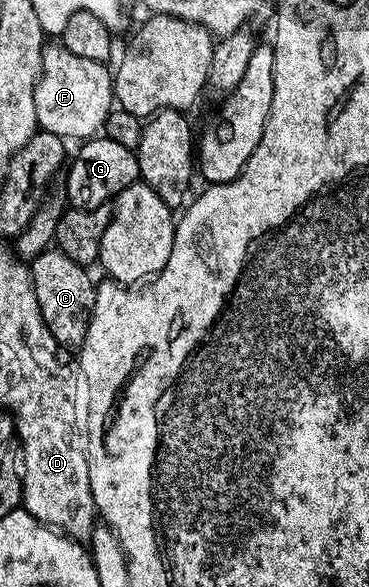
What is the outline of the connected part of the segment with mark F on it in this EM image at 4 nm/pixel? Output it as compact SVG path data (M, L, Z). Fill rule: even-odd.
M60 44L46 45L43 52L41 75L35 88L35 116L40 129L51 132L62 140L70 140L69 138L88 140L104 131L105 121L114 106L113 74L106 63L87 60L83 56L75 56L75 52L67 52L67 48Z

